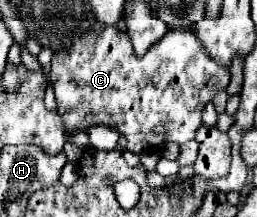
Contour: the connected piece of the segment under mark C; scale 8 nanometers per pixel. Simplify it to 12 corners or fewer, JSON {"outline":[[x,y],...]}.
{"outline":[[115,25],[55,53],[69,133],[195,139],[231,81],[191,31],[143,57]]}

